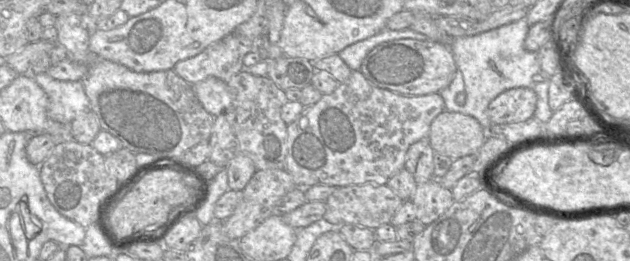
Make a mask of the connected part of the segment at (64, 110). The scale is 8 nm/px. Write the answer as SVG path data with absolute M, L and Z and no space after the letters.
M47 72L32 76L48 96L47 115L50 119L70 124L81 113L90 109L90 101L82 81L60 81Z

